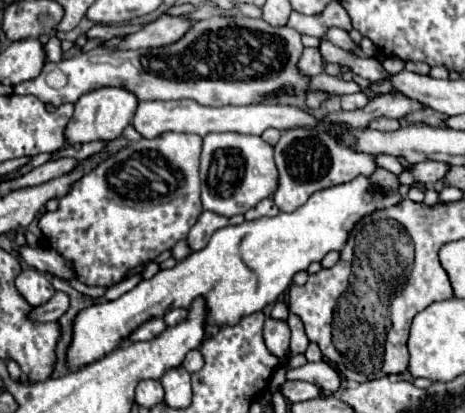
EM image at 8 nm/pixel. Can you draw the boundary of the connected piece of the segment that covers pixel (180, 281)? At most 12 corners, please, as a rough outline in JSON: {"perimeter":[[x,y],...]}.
{"perimeter":[[385,168],[295,212],[217,230],[113,302],[77,314],[67,362],[203,296],[237,324],[403,200]]}

